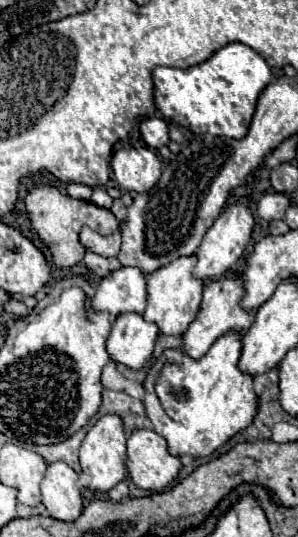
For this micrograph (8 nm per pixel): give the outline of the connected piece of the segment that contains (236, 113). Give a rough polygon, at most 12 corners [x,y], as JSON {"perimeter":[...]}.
{"perimeter":[[228,43],[188,69],[156,67],[168,121],[242,139],[268,63]]}

